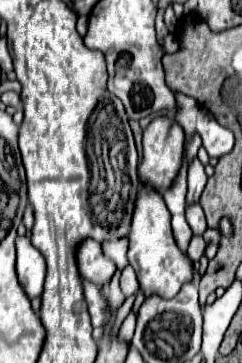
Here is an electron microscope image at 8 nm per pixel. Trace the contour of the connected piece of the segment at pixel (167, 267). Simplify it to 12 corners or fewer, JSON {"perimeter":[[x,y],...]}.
{"perimeter":[[140,186],[128,260],[146,296],[172,298],[192,262],[164,198]]}

